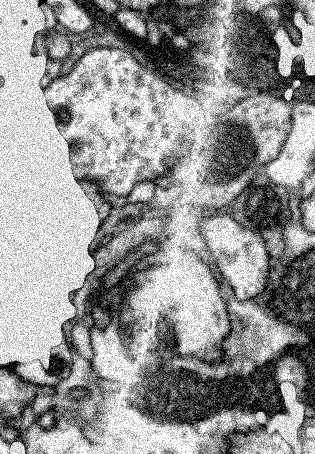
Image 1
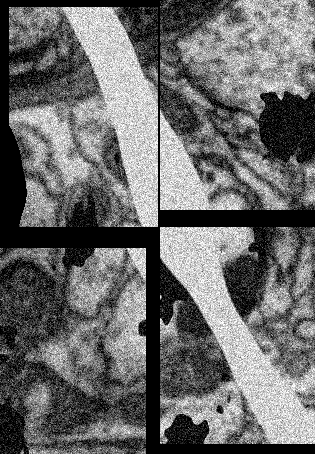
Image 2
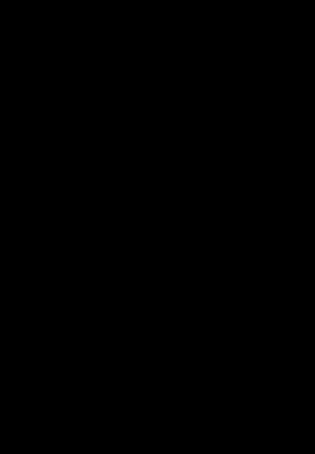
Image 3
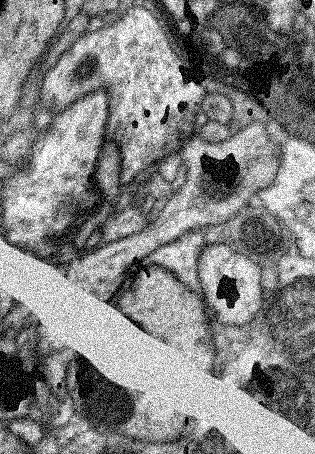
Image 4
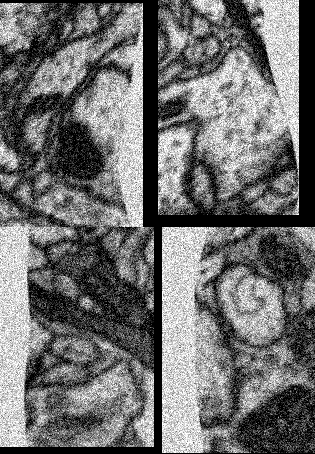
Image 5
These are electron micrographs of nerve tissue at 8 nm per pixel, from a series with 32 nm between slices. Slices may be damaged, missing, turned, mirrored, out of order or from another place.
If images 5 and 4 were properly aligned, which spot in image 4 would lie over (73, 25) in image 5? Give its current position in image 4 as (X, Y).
(105, 229)

